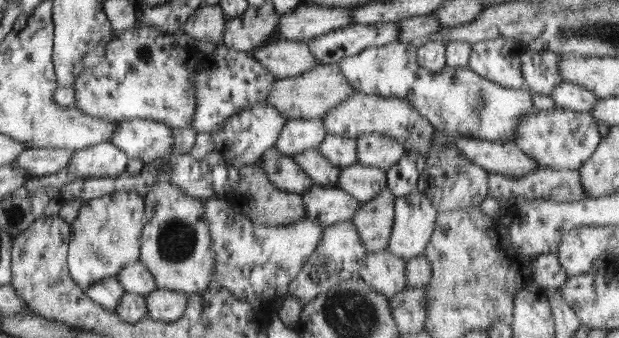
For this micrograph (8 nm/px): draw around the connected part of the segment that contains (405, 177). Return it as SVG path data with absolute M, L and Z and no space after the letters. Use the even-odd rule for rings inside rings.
M407 152L387 173L387 188L396 197L409 195L418 187L425 167L426 155Z

